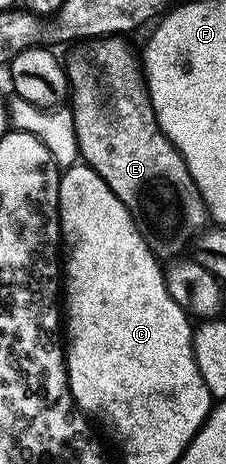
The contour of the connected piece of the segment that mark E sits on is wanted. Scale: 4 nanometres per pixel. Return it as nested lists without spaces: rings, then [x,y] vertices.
[[[101,37],[93,40],[89,44],[90,49],[86,55],[90,59],[96,59],[96,69],[106,78],[105,87],[110,91],[116,91],[116,96],[112,101],[118,105],[120,115],[114,121],[108,115],[104,115],[103,103],[98,101],[95,93],[83,82],[84,77],[80,73],[72,73],[70,77],[70,106],[72,116],[76,122],[76,136],[80,142],[80,159],[93,167],[102,177],[113,193],[126,205],[130,217],[138,225],[138,229],[143,233],[148,241],[148,247],[156,258],[161,261],[176,261],[188,247],[188,242],[210,223],[208,206],[204,204],[202,193],[190,177],[190,169],[186,161],[178,153],[175,145],[160,132],[160,127],[156,124],[155,116],[149,104],[142,98],[142,91],[132,87],[128,80],[128,55],[119,47],[119,42],[108,37]]]

